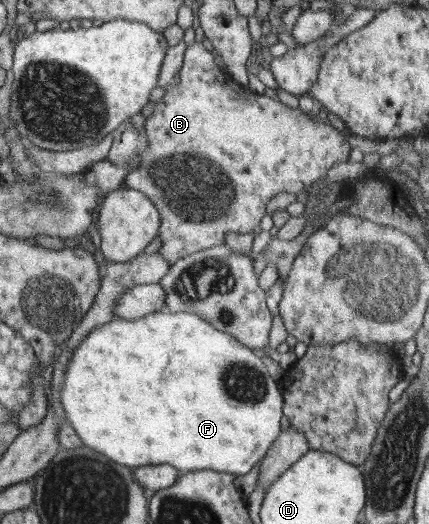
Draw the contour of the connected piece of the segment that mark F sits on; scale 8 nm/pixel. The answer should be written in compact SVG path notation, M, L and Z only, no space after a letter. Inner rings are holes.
M167 310L149 313L146 317L138 319L122 319L116 316L113 321L99 325L87 335L87 339L75 347L75 353L71 357L71 363L64 374L64 386L61 389L61 402L67 413L68 423L74 426L76 433L86 445L101 454L108 455L108 459L116 459L116 463L126 467L160 466L163 463L171 465L181 473L210 469L220 473L233 473L234 475L246 475L249 471L267 455L266 451L277 441L280 433L280 419L282 419L282 394L278 391L278 385L266 371L266 366L260 357L254 357L254 351L248 349L247 344L240 343L235 336L209 324L199 315L190 313L172 313ZM238 361L242 363L242 403L240 403L240 371Z

